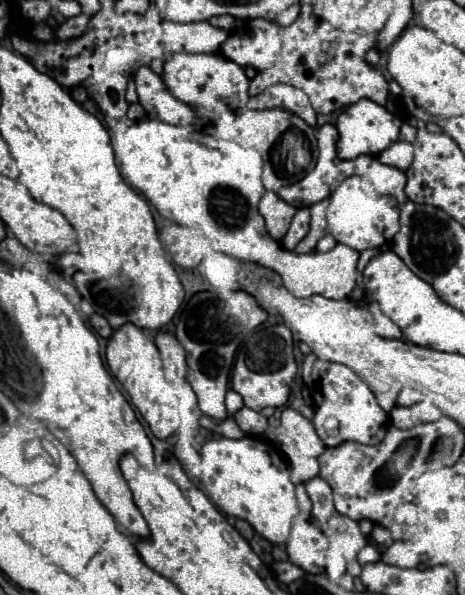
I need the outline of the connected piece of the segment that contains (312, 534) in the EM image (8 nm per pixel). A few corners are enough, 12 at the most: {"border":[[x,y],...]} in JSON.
{"border":[[295,518],[287,540],[293,564],[323,574],[319,538],[323,532],[307,518]]}

